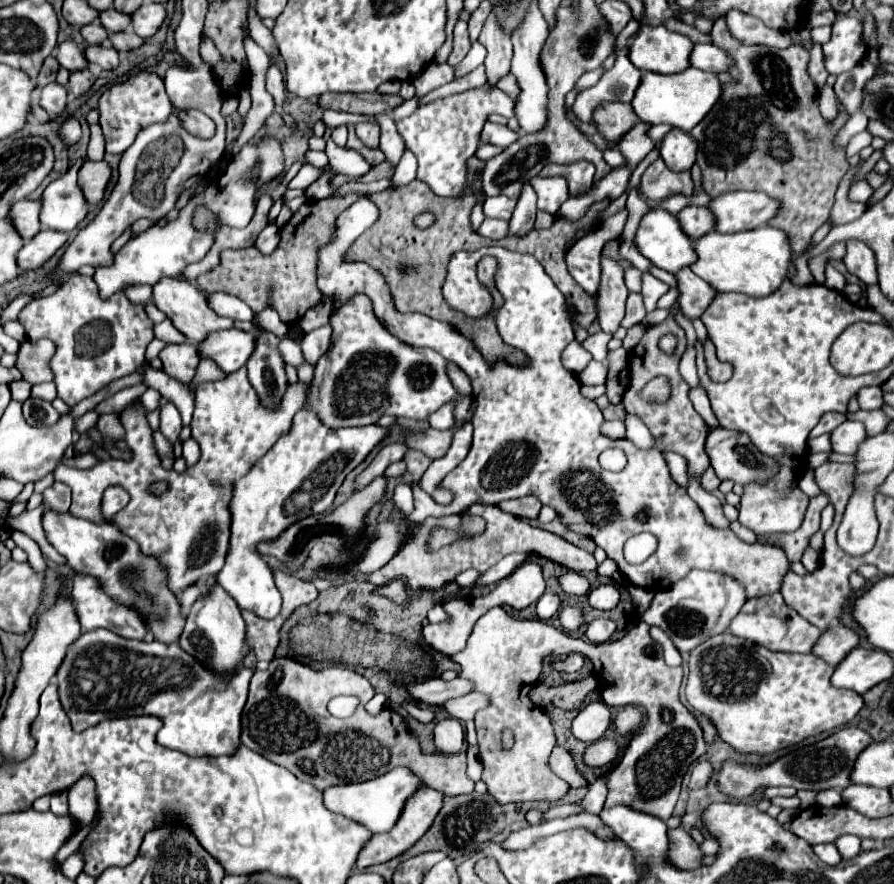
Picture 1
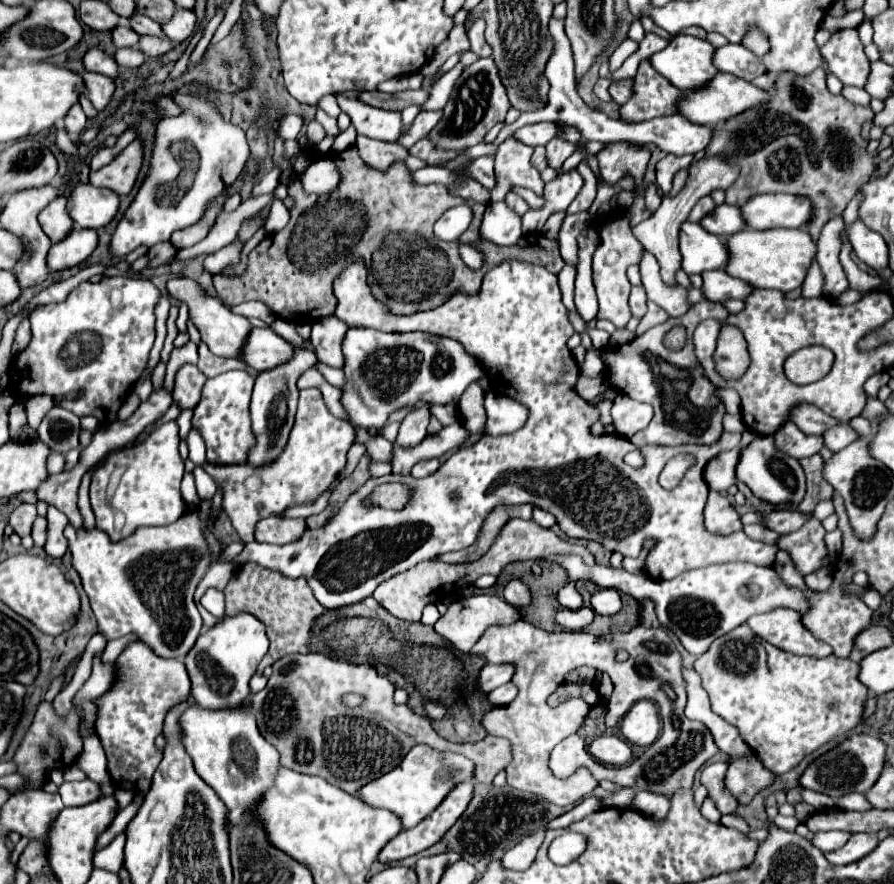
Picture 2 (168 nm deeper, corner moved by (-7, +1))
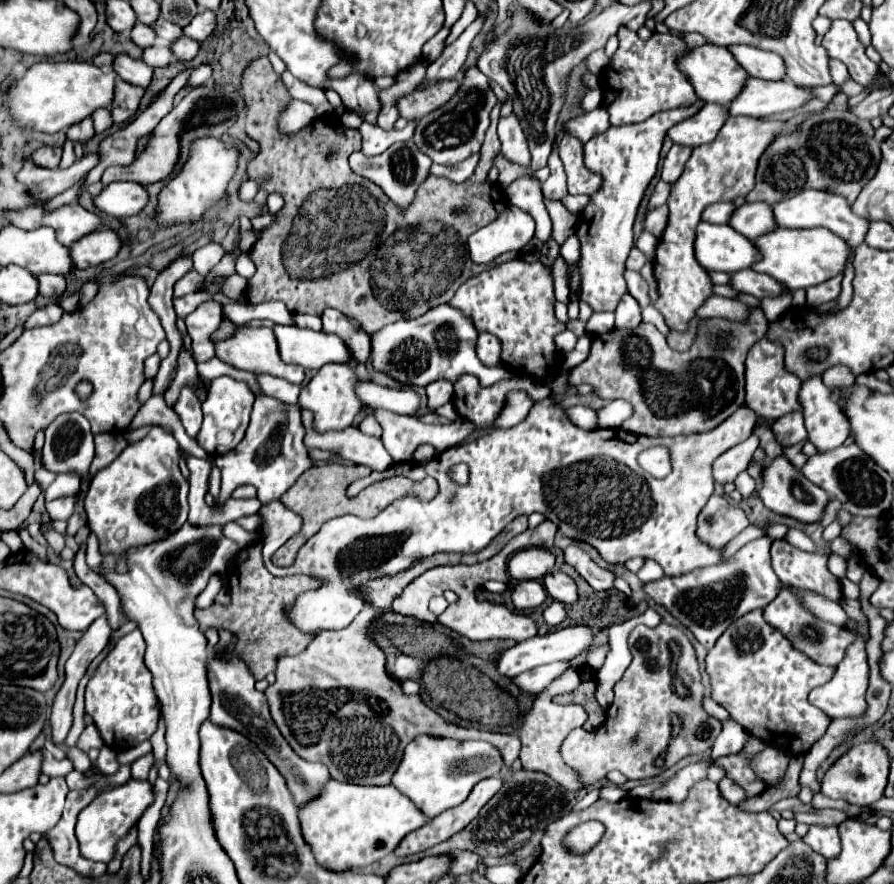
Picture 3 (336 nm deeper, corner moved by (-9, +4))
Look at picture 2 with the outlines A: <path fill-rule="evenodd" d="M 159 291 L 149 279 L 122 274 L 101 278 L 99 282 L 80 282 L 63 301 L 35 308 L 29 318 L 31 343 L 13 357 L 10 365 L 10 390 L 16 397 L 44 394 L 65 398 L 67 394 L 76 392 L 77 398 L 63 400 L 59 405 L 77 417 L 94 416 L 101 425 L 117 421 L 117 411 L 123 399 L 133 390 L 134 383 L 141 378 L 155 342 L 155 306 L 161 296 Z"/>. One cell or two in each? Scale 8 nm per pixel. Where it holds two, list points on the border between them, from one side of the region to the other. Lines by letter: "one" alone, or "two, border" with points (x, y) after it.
A: one

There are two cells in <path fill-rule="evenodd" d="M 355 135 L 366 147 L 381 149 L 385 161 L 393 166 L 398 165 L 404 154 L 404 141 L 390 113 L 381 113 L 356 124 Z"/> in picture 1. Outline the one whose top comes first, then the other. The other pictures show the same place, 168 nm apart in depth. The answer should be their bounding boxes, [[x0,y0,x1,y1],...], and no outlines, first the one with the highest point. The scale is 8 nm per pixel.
[[371,113,405,166],[355,118,380,148]]

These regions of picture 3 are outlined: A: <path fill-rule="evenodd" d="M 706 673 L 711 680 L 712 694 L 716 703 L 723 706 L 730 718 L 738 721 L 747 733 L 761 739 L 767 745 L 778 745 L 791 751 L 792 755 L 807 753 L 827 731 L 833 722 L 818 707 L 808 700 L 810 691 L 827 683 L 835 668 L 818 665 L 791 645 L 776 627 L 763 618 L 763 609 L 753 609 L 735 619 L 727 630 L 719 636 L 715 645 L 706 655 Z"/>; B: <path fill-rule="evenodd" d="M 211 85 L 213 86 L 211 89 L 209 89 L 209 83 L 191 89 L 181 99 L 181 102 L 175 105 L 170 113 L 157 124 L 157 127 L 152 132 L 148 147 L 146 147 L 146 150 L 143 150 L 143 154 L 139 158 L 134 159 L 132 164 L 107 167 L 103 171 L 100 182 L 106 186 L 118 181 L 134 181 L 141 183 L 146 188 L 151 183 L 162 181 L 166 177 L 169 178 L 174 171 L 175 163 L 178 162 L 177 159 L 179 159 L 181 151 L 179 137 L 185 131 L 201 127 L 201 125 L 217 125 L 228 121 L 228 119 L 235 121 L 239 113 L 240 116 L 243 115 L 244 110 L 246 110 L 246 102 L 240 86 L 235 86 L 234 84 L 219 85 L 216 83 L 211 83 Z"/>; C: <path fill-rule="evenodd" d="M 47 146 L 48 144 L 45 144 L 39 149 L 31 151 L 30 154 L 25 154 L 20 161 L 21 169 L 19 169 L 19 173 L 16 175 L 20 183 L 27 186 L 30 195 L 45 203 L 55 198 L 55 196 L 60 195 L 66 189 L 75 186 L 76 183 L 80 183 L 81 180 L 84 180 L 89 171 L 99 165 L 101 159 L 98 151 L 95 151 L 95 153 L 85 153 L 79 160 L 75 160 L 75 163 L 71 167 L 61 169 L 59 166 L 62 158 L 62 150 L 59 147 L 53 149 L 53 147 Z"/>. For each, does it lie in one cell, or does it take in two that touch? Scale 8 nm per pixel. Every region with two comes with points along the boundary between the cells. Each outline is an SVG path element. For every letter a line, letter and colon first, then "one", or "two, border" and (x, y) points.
A: one
B: one
C: two, border (30, 153), (31, 158), (41, 166), (47, 168), (58, 167)

